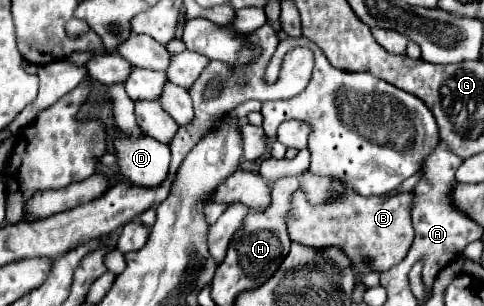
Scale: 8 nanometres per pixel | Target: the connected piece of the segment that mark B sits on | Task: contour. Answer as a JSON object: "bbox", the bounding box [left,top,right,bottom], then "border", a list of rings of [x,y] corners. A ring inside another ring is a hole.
{"bbox":[286,189,414,277],"border":[[[298,189],[292,193],[290,211],[286,215],[288,235],[294,243],[302,243],[314,249],[340,247],[350,259],[350,269],[362,277],[372,271],[388,271],[400,263],[414,239],[410,223],[410,211],[414,205],[414,191],[404,193],[382,193],[382,195],[354,195],[346,191],[322,203],[310,203],[306,191]]]}

